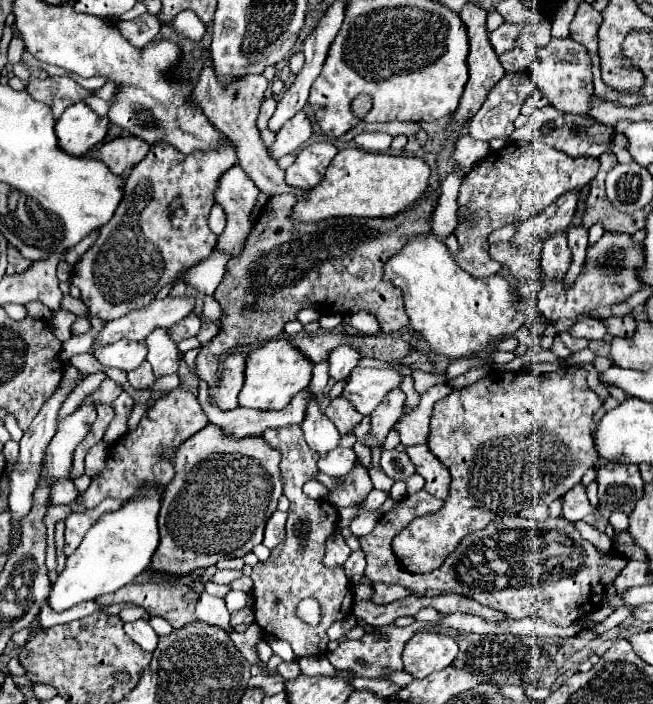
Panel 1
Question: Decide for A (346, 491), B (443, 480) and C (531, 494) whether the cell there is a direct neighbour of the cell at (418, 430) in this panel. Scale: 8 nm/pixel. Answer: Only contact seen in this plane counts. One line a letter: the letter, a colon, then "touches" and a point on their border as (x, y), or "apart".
A: apart
B: touches (416, 444)
C: touches (432, 413)

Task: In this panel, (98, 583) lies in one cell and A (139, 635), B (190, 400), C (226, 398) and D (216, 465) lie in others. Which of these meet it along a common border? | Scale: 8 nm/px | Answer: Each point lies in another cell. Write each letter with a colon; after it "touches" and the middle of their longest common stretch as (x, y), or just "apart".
A: apart
B: touches (143, 482)
C: apart
D: touches (158, 527)

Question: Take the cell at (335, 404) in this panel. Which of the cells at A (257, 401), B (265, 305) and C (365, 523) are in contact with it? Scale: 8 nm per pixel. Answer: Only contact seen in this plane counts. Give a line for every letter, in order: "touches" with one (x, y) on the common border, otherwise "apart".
A: apart
B: apart
C: apart

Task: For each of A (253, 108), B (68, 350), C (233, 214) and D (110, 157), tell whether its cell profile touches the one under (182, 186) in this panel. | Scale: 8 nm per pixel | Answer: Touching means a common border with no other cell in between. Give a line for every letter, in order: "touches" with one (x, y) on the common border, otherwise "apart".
A: touches (236, 153)
B: touches (98, 318)
C: touches (220, 179)
D: touches (139, 162)

